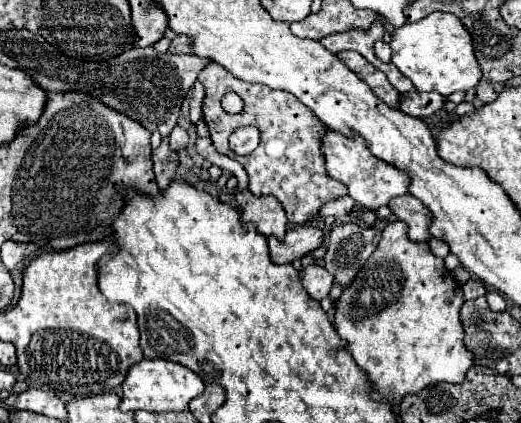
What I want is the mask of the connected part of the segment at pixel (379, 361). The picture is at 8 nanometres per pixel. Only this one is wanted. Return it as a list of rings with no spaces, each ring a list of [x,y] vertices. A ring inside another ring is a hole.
[[[394,221],[394,223],[386,225],[386,229],[382,231],[382,239],[380,239],[378,247],[374,249],[374,253],[368,257],[368,261],[364,261],[364,265],[362,265],[362,269],[356,273],[354,281],[352,281],[352,283],[342,291],[342,295],[336,299],[336,303],[334,303],[336,313],[334,313],[334,323],[332,323],[332,325],[334,325],[336,333],[338,333],[344,341],[348,341],[348,351],[352,353],[356,365],[366,373],[368,383],[370,383],[370,387],[372,387],[372,399],[394,405],[394,403],[400,403],[402,397],[406,397],[406,395],[410,395],[410,393],[416,393],[416,391],[424,389],[424,387],[430,385],[430,383],[438,383],[438,381],[446,381],[446,383],[464,381],[466,371],[472,367],[472,355],[464,349],[464,329],[460,329],[460,317],[458,317],[458,313],[460,313],[460,305],[462,305],[462,303],[464,303],[462,289],[460,289],[460,285],[454,281],[452,273],[444,267],[444,261],[442,261],[440,257],[436,257],[436,255],[430,253],[430,247],[428,247],[426,241],[422,241],[422,243],[410,241],[408,235],[406,235],[406,225],[404,225],[402,221]]]

